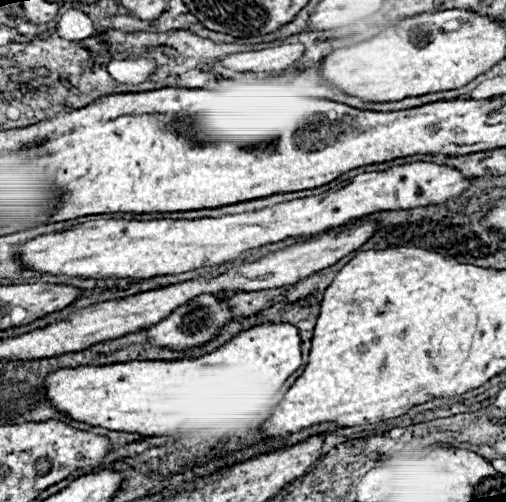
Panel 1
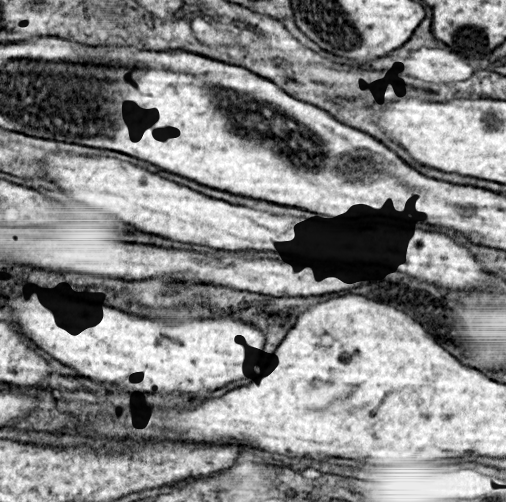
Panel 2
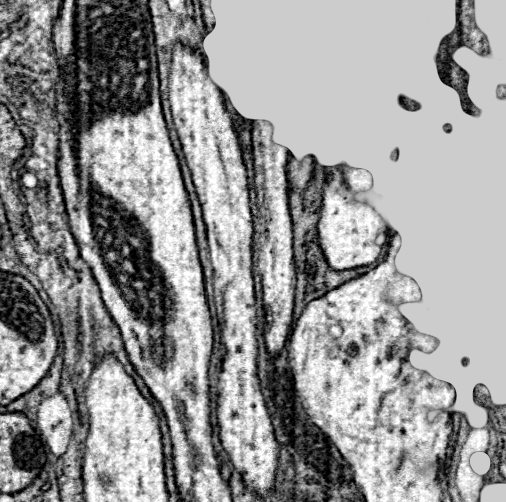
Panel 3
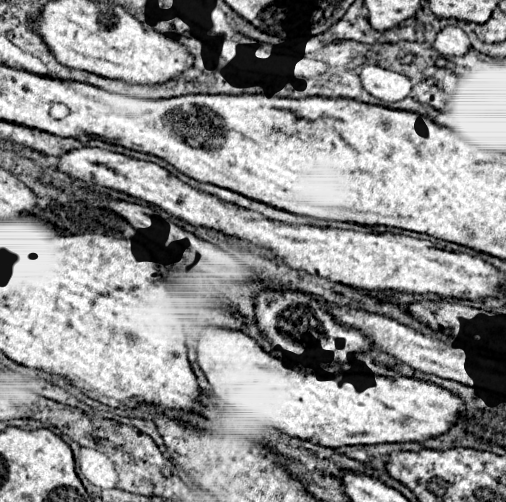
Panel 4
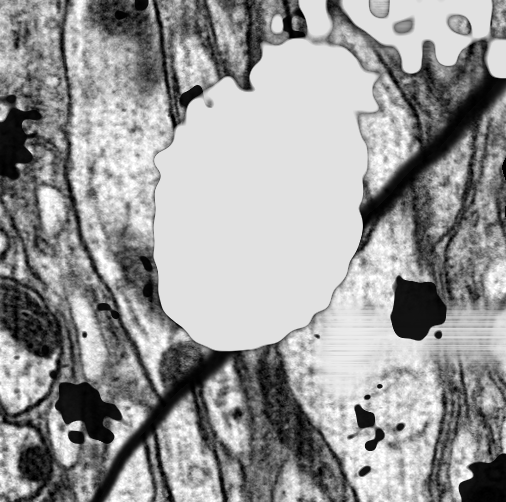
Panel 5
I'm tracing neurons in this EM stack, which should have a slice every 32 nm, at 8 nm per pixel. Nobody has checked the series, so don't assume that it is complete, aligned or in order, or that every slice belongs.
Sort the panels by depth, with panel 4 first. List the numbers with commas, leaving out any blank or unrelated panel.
4, 5, 1, 2, 3

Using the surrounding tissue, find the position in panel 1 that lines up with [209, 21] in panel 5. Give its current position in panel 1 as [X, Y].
[15, 284]

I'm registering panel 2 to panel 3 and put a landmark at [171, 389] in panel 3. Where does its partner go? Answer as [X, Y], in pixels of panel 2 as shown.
[396, 180]

